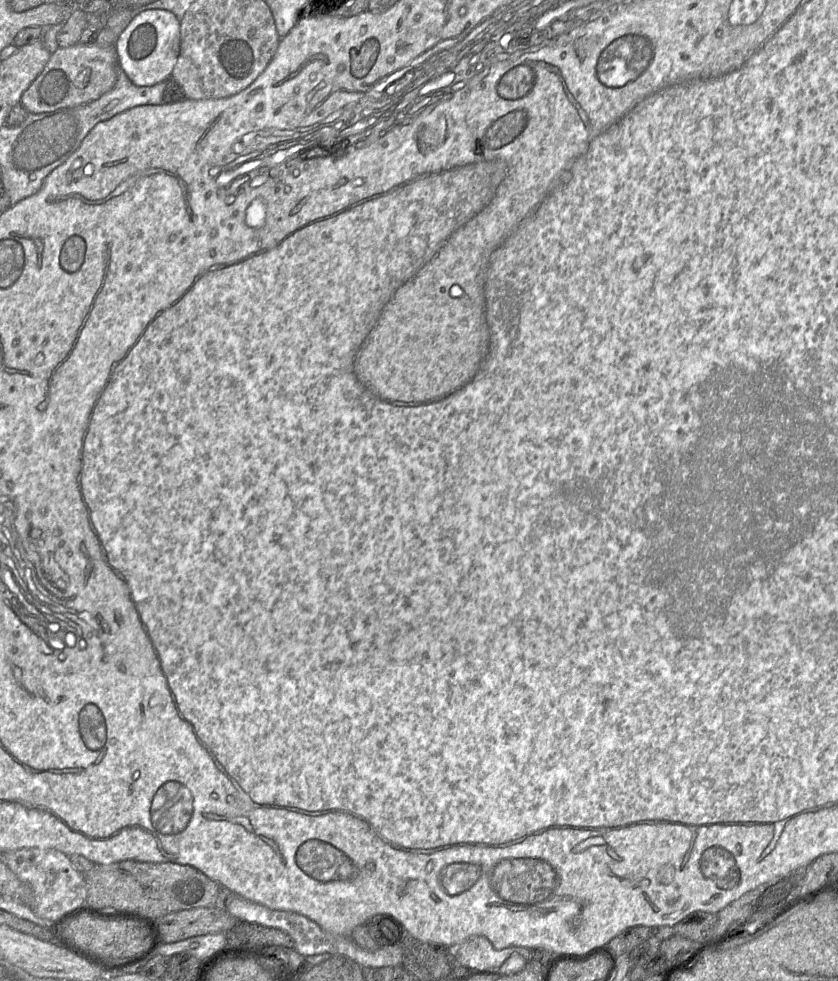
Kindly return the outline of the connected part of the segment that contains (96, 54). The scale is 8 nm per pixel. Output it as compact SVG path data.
M94 43L58 49L39 76L21 96L20 103L30 114L51 112L60 108L89 103L109 92L116 82L117 57L114 46L100 47Z

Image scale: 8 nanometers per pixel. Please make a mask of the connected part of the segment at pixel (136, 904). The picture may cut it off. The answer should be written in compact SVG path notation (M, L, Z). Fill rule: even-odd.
M124 860L111 864L94 864L90 871L82 874L87 887L86 904L95 907L130 911L146 916L149 919L160 919L167 914L182 910L213 907L220 889L219 884L196 868L170 862L150 863Z

